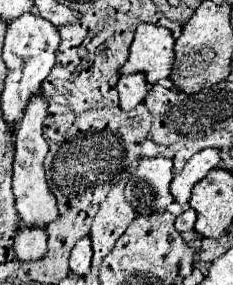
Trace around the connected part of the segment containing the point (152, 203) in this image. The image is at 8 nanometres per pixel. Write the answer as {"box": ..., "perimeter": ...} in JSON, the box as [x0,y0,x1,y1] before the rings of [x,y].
{"box":[126,157,174,215],"perimeter":[[[164,157],[140,159],[130,183],[126,185],[126,201],[132,205],[136,215],[164,213],[174,197],[170,193],[170,181],[174,179],[172,161]]]}

